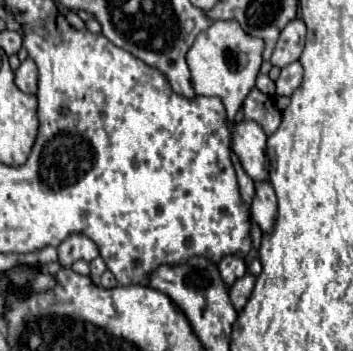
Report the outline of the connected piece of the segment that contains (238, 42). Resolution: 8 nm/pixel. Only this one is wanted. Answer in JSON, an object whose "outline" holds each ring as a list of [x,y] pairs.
{"outline":[[[214,20],[196,36],[192,48],[186,54],[196,92],[200,96],[220,98],[230,124],[234,124],[238,108],[256,84],[256,76],[262,64],[262,50],[264,40],[250,36],[236,20]]]}

